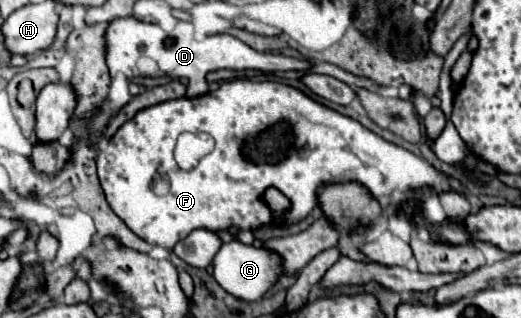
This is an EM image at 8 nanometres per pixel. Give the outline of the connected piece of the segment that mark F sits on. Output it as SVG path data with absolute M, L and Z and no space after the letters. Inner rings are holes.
M228 80L218 90L208 92L200 98L166 100L156 106L140 110L132 120L128 120L124 126L118 128L118 132L108 140L108 144L104 144L104 154L102 154L102 144L98 146L96 164L98 164L98 178L100 178L100 184L104 188L110 208L126 222L126 226L134 234L138 234L140 238L144 238L150 244L158 244L168 250L172 250L176 242L186 238L196 228L206 228L206 230L218 232L218 230L228 230L232 224L242 230L254 230L262 224L270 224L272 214L270 214L268 206L260 200L262 192L268 186L276 186L292 202L292 208L286 214L286 224L294 224L294 222L306 218L316 208L314 192L322 182L358 180L364 186L368 186L368 190L374 194L374 198L388 196L396 188L398 190L416 190L422 186L432 186L434 190L464 192L460 182L440 174L426 160L418 158L416 154L412 154L396 144L382 140L380 136L366 130L360 122L314 102L300 90L290 88L286 84L278 84L278 82L252 82L252 80ZM210 94L276 94L276 124L272 122L270 108L266 112L264 110L260 112L260 108L256 108L256 110L232 108L232 104L230 104L230 108L216 108L214 122L212 122ZM250 116L256 116L254 126L248 122ZM182 132L208 132L216 140L214 150L210 154L206 154L198 162L198 166L192 168L190 172L180 170L178 164L174 162L174 142L176 142L178 134L182 134ZM106 166L110 168L110 172L104 170Z

